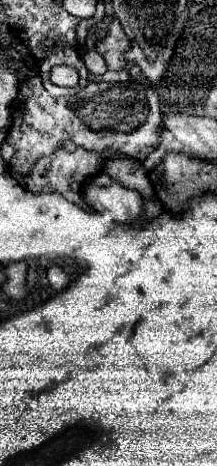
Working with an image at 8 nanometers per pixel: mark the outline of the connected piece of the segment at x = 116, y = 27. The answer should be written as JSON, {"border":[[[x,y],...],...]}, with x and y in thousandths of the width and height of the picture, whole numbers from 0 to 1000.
{"border":[[[539,39],[512,43],[512,56],[475,82],[447,82],[438,107],[484,124],[502,150],[567,150],[585,142],[576,112],[594,107],[594,86]]]}

